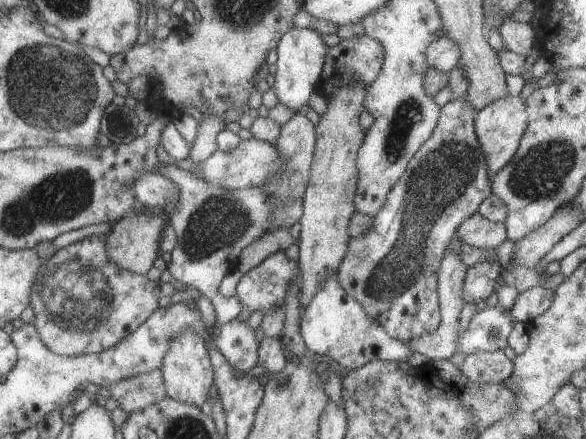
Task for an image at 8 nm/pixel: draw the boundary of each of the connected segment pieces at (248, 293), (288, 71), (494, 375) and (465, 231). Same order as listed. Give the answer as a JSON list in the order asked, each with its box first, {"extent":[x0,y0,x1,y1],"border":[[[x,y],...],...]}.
[{"extent":[235,250,300,314],"border":[[[278,250],[241,276],[235,296],[251,313],[265,314],[284,306],[287,286],[300,280],[299,272],[296,261],[287,259],[284,252]]]},{"extent":[273,28,328,112],"border":[[[295,28],[285,32],[276,45],[277,69],[273,92],[279,104],[291,112],[302,112],[307,105],[309,95],[316,92],[316,86],[322,74],[324,57],[328,48],[321,40],[321,36],[311,28]]]},{"extent":[458,349,513,383],"border":[[[501,349],[494,352],[480,351],[465,355],[458,369],[466,381],[501,383],[513,371],[513,363],[505,357]]]},{"extent":[455,213,506,249],"border":[[[474,213],[457,226],[455,237],[479,249],[496,248],[506,240],[506,227],[504,222],[492,222]]]}]

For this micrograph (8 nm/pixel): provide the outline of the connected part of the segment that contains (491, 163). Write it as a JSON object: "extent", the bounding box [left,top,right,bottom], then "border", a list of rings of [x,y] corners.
{"extent":[474,94,527,178],"border":[[[507,94],[505,97],[500,97],[487,104],[481,111],[476,112],[474,132],[486,161],[489,178],[501,170],[503,166],[506,166],[517,151],[519,140],[526,128],[527,114],[525,108],[525,102],[521,96]]]}

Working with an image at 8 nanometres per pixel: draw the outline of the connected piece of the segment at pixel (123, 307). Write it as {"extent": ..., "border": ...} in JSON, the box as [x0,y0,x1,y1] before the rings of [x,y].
{"extent":[30,234,160,357],"border":[[[105,234],[83,238],[57,249],[49,260],[40,265],[30,294],[34,313],[32,324],[41,343],[54,354],[71,357],[105,351],[134,332],[158,308],[160,283],[153,285],[144,275],[115,267],[107,261],[105,242]]]}

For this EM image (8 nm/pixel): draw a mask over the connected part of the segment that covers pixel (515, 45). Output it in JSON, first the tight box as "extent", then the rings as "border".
{"extent":[496,17,535,58],"border":[[[506,17],[496,30],[501,35],[504,48],[514,54],[525,58],[531,47],[535,46],[534,31],[529,23],[522,24]]]}

